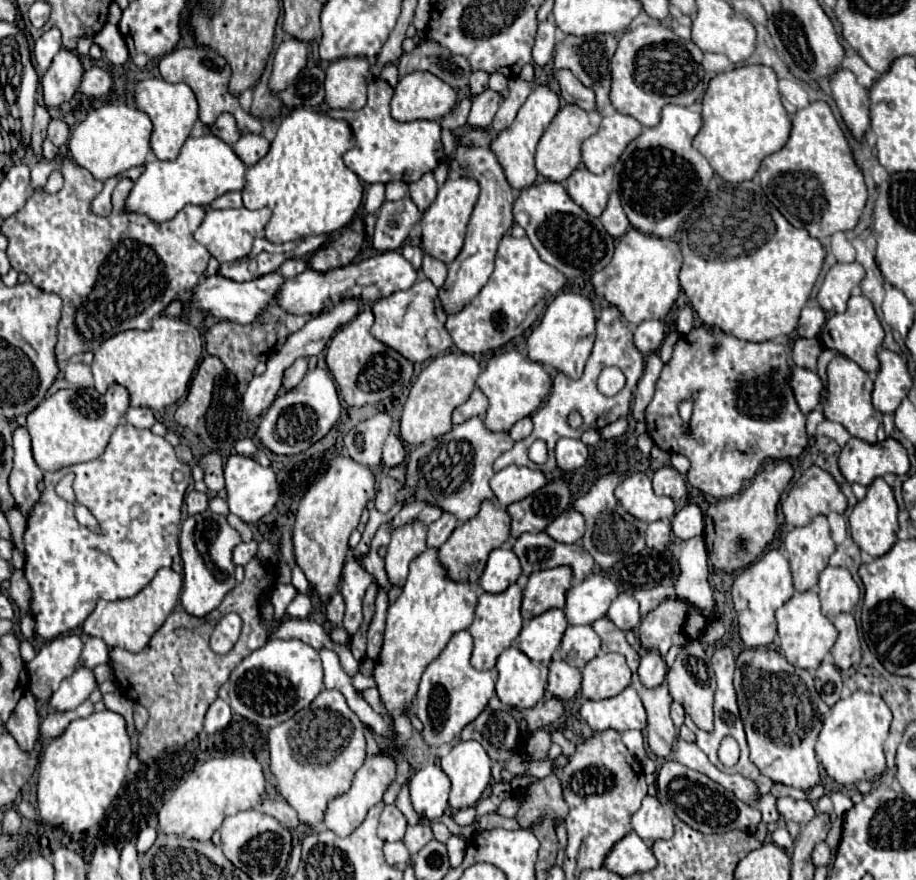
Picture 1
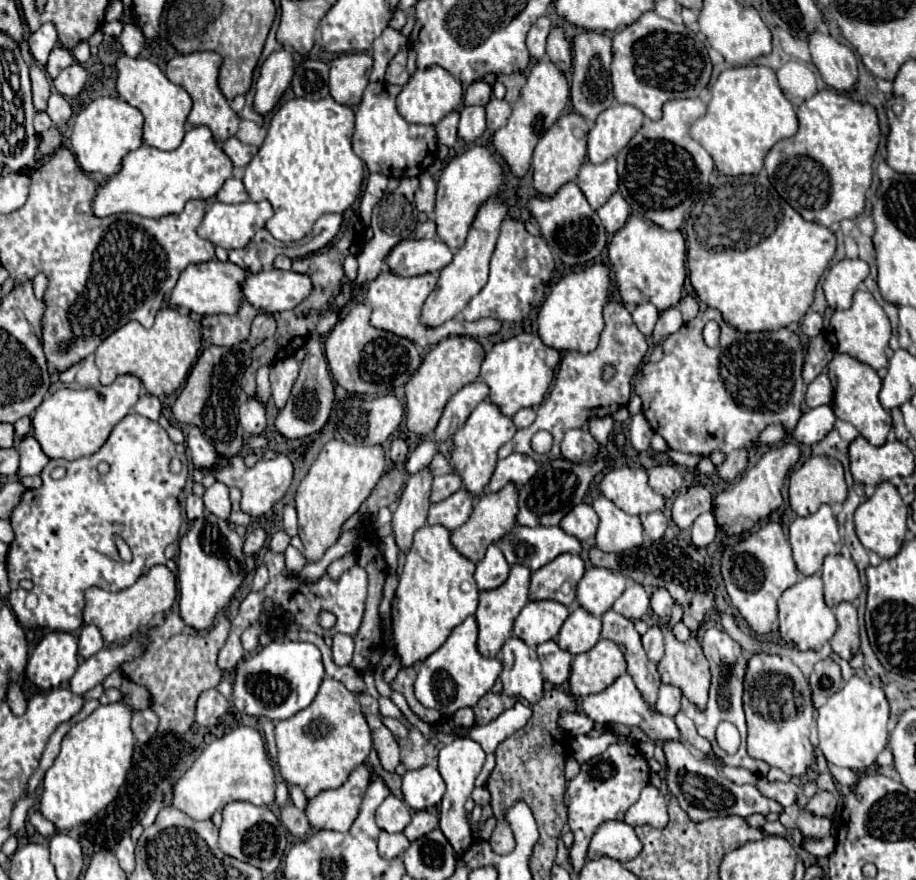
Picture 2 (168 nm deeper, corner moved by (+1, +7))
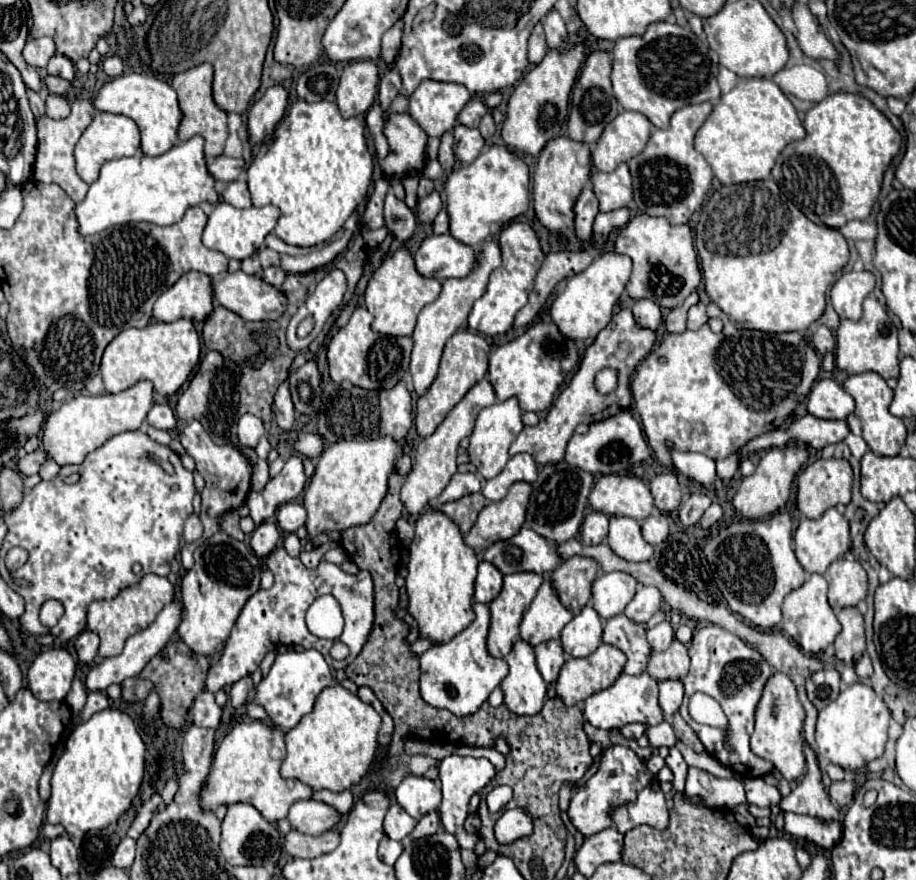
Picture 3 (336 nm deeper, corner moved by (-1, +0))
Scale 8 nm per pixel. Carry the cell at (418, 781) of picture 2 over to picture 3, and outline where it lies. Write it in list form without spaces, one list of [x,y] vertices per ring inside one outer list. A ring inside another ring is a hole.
[[[410,775],[396,787],[396,801],[410,817],[420,819],[428,811],[438,809],[442,801],[442,793],[436,781]]]

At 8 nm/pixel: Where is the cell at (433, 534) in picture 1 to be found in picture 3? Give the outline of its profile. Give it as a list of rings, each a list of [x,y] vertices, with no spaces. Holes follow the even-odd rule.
[[[474,493],[474,495],[466,495],[458,501],[450,501],[440,505],[438,509],[444,511],[454,523],[458,523],[458,527],[462,529],[462,533],[468,533],[470,527],[474,525],[478,513],[484,507],[484,495],[482,493]]]

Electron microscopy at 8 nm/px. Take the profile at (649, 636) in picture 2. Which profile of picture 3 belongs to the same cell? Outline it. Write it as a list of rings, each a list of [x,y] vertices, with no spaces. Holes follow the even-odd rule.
[[[666,619],[666,621],[662,621],[660,625],[648,629],[646,635],[648,635],[648,643],[650,643],[652,649],[664,651],[664,649],[674,641],[674,627],[672,627],[670,621]]]

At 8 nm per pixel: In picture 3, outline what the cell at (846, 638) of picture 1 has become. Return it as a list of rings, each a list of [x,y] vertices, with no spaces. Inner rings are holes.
[[[846,607],[846,609],[840,609],[838,621],[842,625],[842,631],[834,641],[836,657],[844,663],[856,663],[866,649],[864,617],[856,607]]]

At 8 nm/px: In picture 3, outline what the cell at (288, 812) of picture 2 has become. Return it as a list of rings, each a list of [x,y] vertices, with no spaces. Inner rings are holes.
[[[330,829],[330,831],[316,835],[316,837],[304,835],[300,831],[290,831],[284,841],[284,851],[290,857],[314,859],[314,857],[320,857],[324,853],[334,851],[338,847],[338,837],[340,837],[338,829]]]

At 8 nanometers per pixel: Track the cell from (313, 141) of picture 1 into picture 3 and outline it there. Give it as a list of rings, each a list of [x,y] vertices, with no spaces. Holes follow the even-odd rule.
[[[298,99],[288,115],[280,121],[274,131],[274,139],[266,157],[256,157],[248,167],[248,187],[252,193],[252,205],[276,205],[280,209],[280,219],[274,233],[288,245],[314,247],[330,239],[344,221],[352,215],[358,203],[366,197],[372,183],[374,159],[368,151],[368,141],[364,135],[364,123],[356,117],[344,119],[338,111],[338,105],[332,101],[308,103]]]

